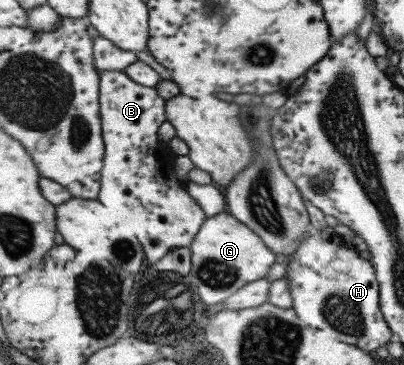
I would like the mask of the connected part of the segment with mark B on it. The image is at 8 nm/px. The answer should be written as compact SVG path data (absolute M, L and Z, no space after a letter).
M105 70L101 75L101 116L105 139L105 166L101 182L101 194L97 198L110 210L126 220L137 233L145 248L145 256L154 265L175 248L189 247L198 234L207 214L187 188L172 172L173 165L166 156L168 144L162 144L158 130L168 122L164 114L164 98L155 87L138 84L125 71Z

